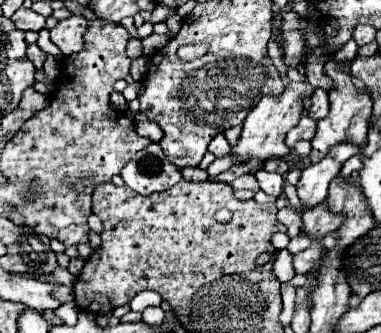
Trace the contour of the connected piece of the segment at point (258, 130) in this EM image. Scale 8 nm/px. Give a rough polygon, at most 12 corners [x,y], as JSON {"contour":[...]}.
{"contour":[[290,82],[264,96],[232,146],[242,162],[290,152],[298,124],[314,86]]}

